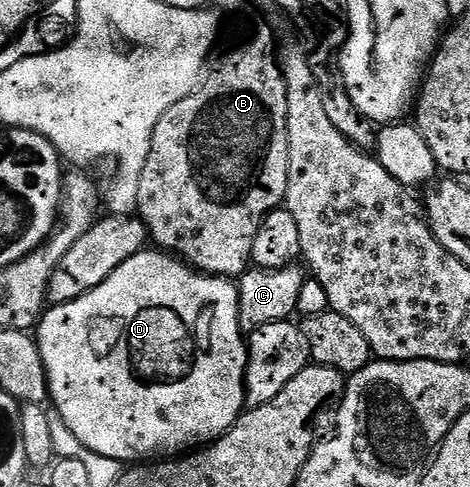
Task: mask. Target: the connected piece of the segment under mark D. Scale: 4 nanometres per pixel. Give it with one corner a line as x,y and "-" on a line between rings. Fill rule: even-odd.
165,251
150,252
137,253
132,255
132,259
128,259
128,263
120,263
120,267
116,267
116,271
112,271
112,275
108,275
108,279
100,283
100,287
80,295
80,299
47,308
36,326
38,350
44,359
46,378
50,384
49,400
54,401
53,412
62,416
64,423
68,423
72,435
76,435
76,439
80,439
84,447
96,451
96,455
108,455
108,459
116,459
123,463
146,463
155,455
182,455
195,447
205,447
218,437
223,437
247,408
248,341
238,314
237,284
229,277
211,277
199,273
198,270
191,269
185,261

